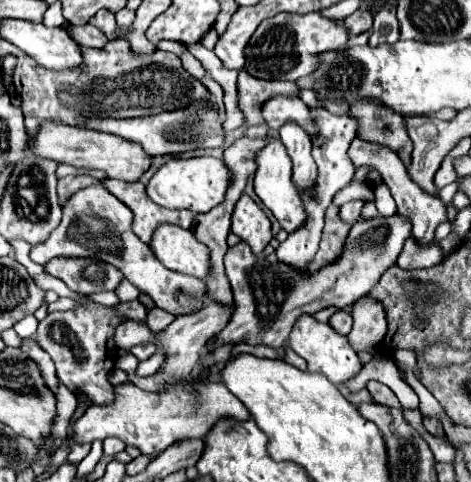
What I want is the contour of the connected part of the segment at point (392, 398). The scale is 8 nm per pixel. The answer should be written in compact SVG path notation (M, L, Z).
M370 380L368 386L366 386L374 398L374 402L378 404L384 404L384 406L390 406L390 408L400 408L400 402L396 398L396 394L382 382L376 382L376 380Z

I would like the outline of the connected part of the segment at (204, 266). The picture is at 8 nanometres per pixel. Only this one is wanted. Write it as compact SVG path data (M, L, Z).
M160 224L152 234L150 248L168 270L200 280L208 274L208 248L200 244L190 230L176 224Z

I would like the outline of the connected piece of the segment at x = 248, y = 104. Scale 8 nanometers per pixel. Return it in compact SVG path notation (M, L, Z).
M246 70L238 72L238 108L244 114L246 122L225 137L224 145L231 146L238 138L244 136L244 130L256 124L264 124L260 114L260 104L276 94L298 94L296 82L280 82L280 80L260 80L252 74L246 74Z

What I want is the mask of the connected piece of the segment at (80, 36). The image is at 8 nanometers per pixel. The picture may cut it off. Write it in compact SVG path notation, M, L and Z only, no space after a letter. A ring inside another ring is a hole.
M84 24L84 26L70 26L68 34L80 44L80 46L94 46L94 48L102 48L102 44L108 40L106 34L102 30L98 30L92 24Z

